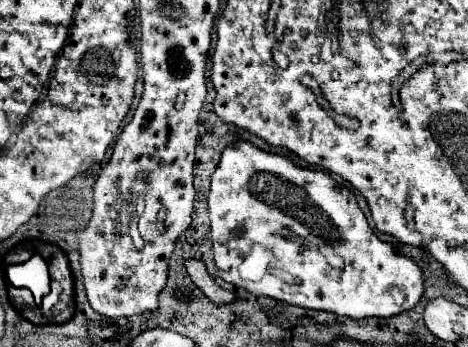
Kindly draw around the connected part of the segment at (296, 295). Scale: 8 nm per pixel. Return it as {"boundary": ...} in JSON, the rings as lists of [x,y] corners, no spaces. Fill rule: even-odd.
{"boundary":[[[236,142],[232,146],[228,146],[224,152],[222,152],[222,158],[220,158],[220,164],[218,168],[214,170],[212,174],[212,182],[210,182],[210,194],[208,194],[208,214],[210,214],[210,238],[212,238],[212,252],[214,252],[214,262],[216,262],[216,268],[220,270],[220,278],[238,286],[238,288],[244,288],[248,290],[250,294],[256,294],[256,296],[268,296],[268,298],[274,298],[274,300],[280,300],[280,302],[286,302],[286,304],[292,304],[292,306],[300,306],[300,308],[312,308],[312,310],[324,310],[324,312],[332,312],[336,316],[348,316],[348,318],[354,318],[354,320],[362,320],[362,318],[370,318],[370,316],[376,316],[376,318],[390,318],[394,314],[402,314],[406,312],[408,308],[412,308],[414,304],[418,304],[418,300],[422,298],[424,294],[424,278],[422,278],[422,270],[414,264],[414,260],[398,254],[394,250],[392,244],[388,242],[382,242],[378,240],[378,236],[372,232],[372,228],[368,226],[368,220],[366,216],[362,214],[360,206],[356,204],[356,196],[352,190],[348,190],[346,186],[342,186],[342,190],[338,190],[338,184],[332,176],[328,176],[326,172],[316,172],[316,170],[310,170],[310,168],[300,168],[296,164],[292,164],[288,158],[280,156],[280,154],[268,154],[268,152],[262,152],[258,150],[256,146],[252,146],[250,142]],[[282,232],[288,232],[288,234],[294,234],[294,236],[300,236],[300,242],[296,240],[290,240],[290,238],[280,238]],[[322,250],[330,250],[334,256],[338,256],[342,260],[342,266],[334,266],[330,264],[328,260],[328,254],[324,256]]]}

